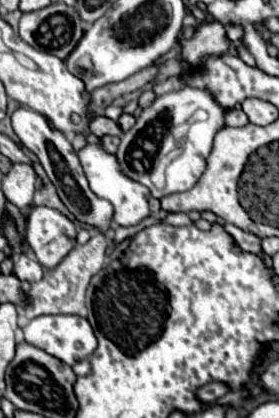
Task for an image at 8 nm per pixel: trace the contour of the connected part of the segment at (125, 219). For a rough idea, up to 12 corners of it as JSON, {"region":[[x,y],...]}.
{"region":[[98,144],[78,152],[92,192],[118,226],[150,216],[150,192],[120,172]]}

